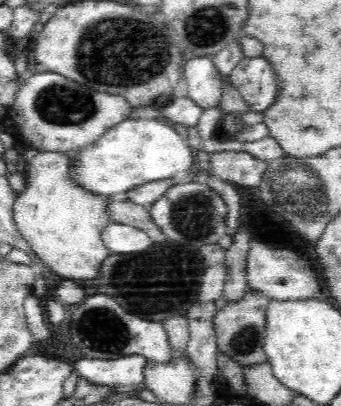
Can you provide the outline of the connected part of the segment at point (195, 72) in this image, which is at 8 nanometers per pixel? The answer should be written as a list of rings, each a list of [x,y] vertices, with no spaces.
[[[211,56],[188,57],[183,66],[187,81],[187,97],[203,110],[215,108],[221,101],[222,74],[215,67]]]

